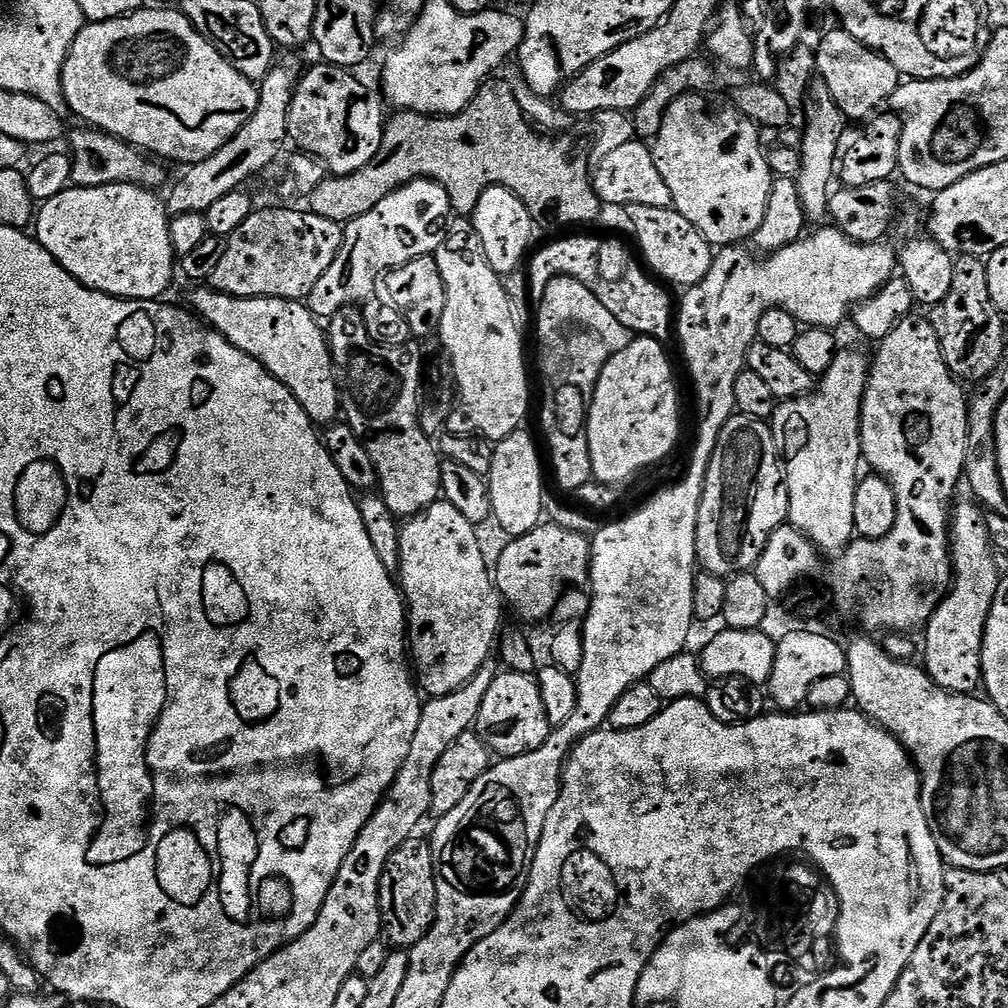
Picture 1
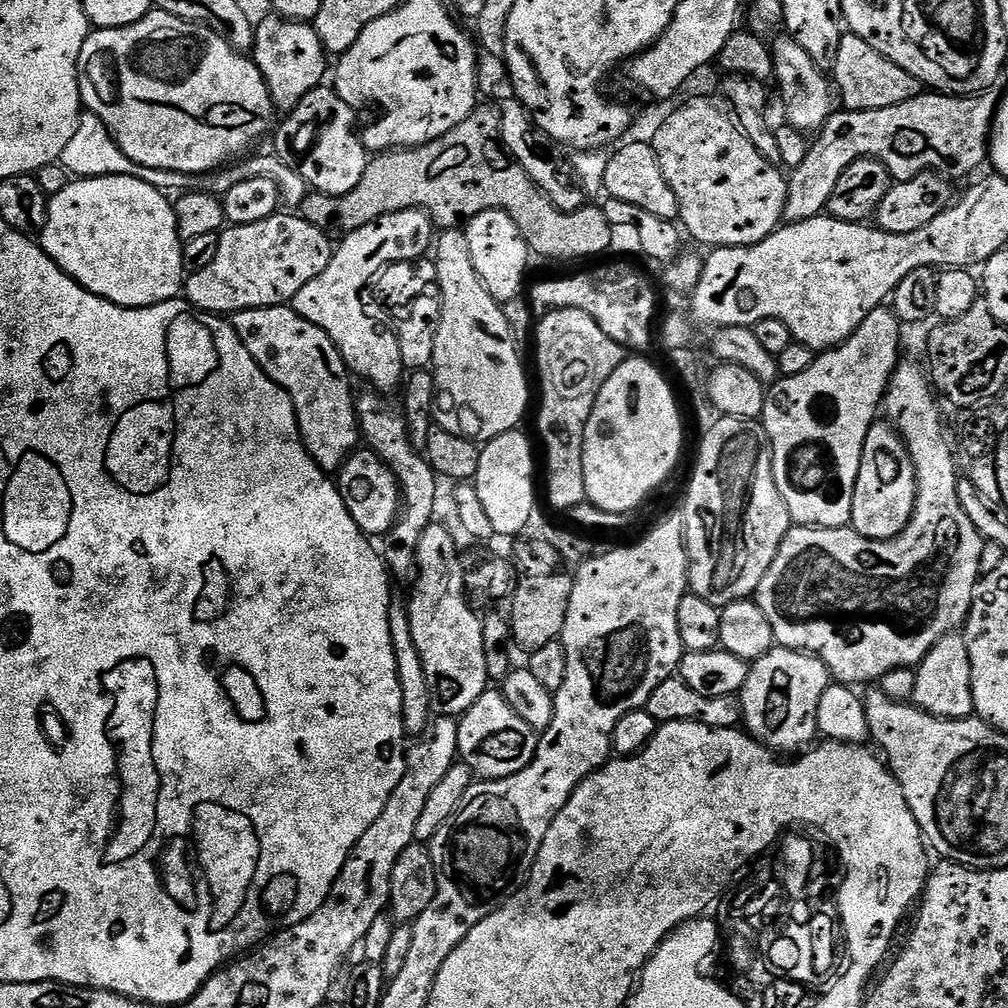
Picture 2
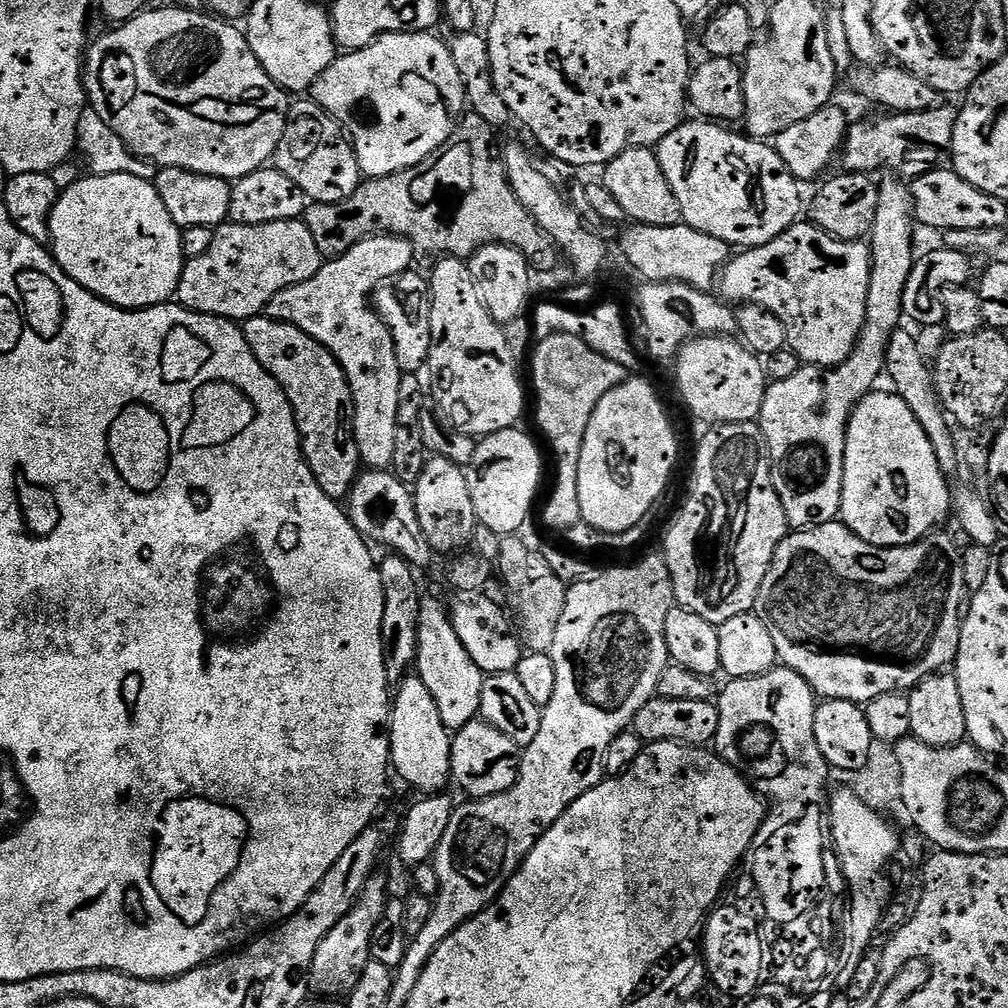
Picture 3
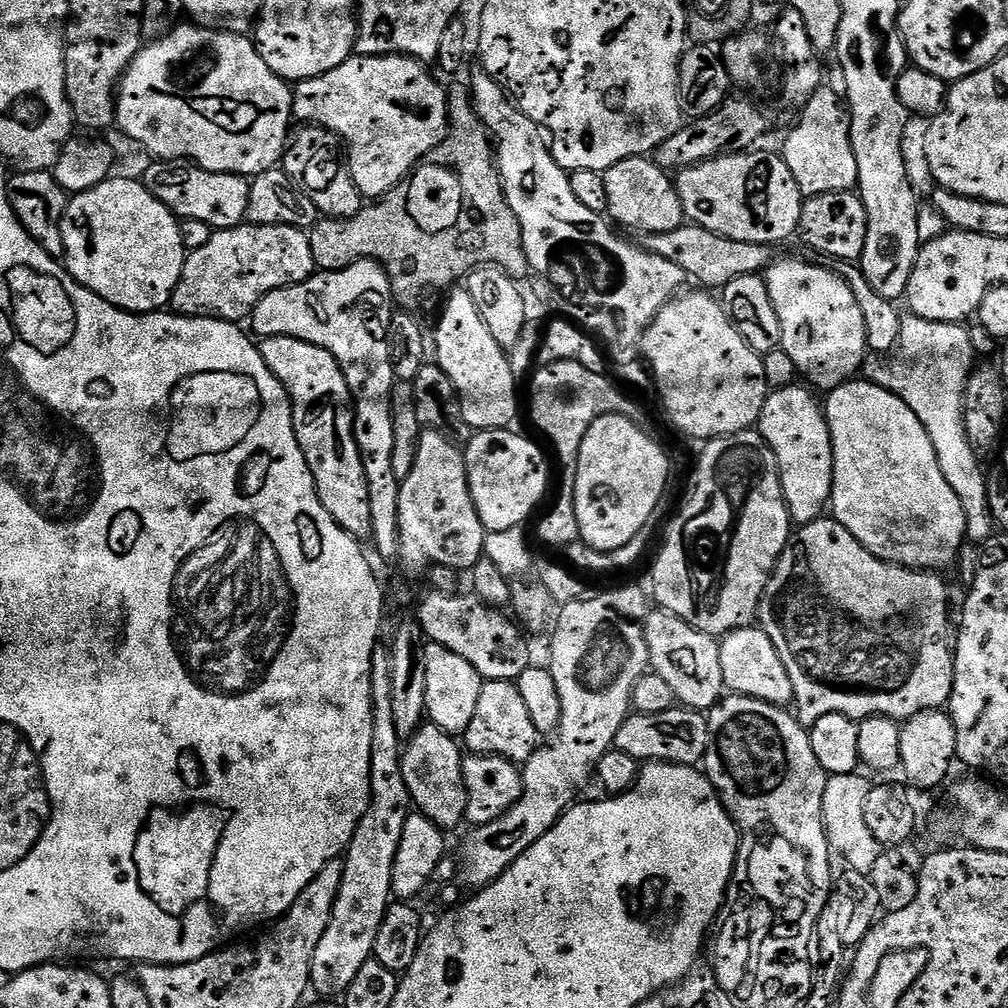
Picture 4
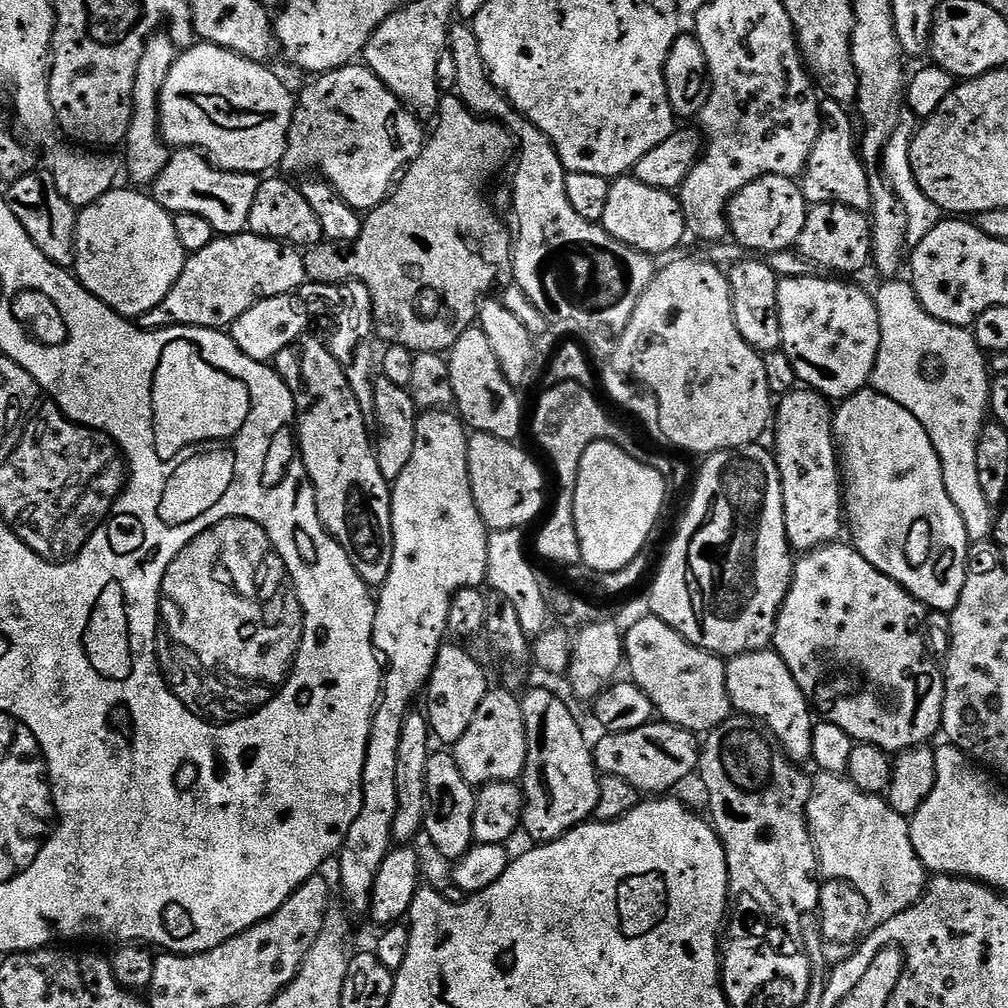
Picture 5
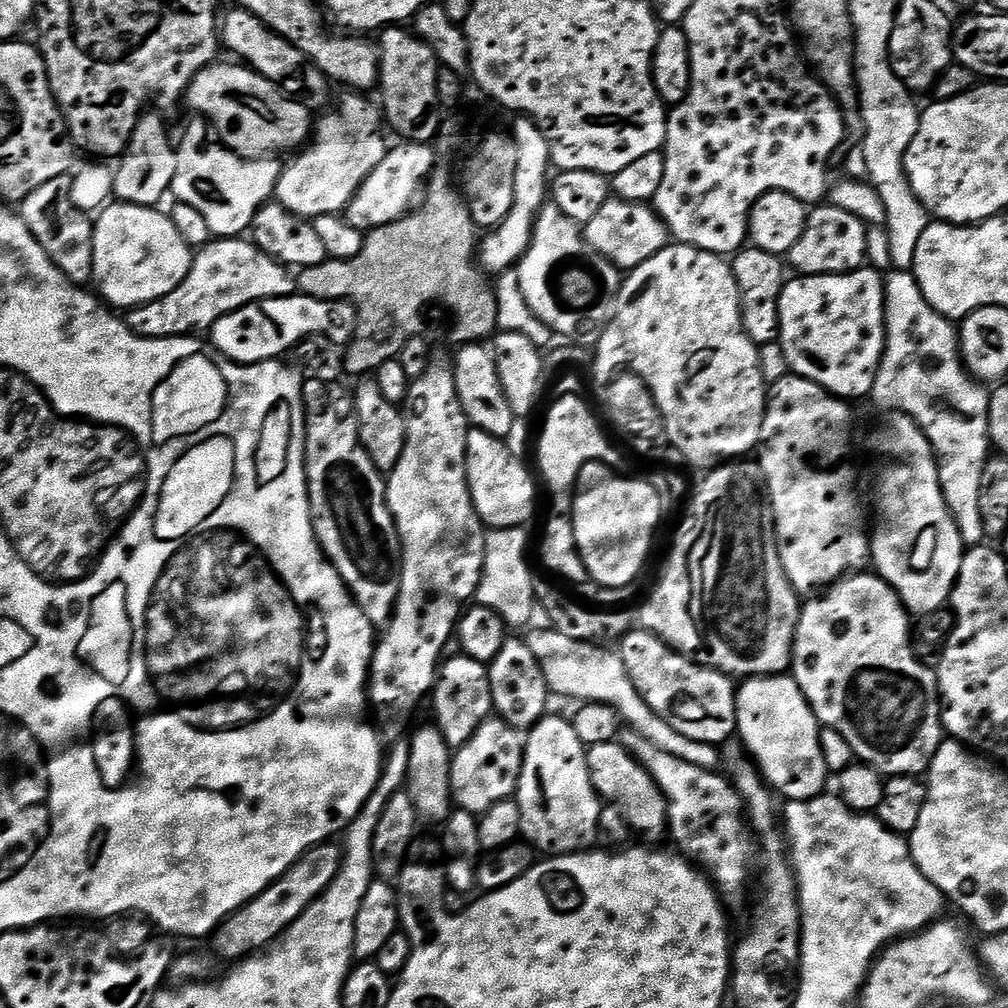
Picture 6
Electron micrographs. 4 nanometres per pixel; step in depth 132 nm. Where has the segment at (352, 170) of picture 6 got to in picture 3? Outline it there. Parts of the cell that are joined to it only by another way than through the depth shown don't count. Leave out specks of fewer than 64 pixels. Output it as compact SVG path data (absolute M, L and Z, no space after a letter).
M431 31L388 32L370 46L337 55L333 64L312 83L310 98L346 129L365 177L382 178L418 166L418 162L439 152L452 136L452 129L457 127L458 117L465 111L464 87L458 66L454 66L452 49L432 35L436 34Z

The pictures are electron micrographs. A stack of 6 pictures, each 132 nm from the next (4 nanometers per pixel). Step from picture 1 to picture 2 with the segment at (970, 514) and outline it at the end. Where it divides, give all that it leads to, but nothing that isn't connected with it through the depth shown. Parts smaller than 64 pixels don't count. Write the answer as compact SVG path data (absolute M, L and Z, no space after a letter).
M949 634L943 636L926 658L916 668L916 685L912 695L916 707L941 720L966 720L973 715L974 698L970 682L970 658L966 650L963 635Z

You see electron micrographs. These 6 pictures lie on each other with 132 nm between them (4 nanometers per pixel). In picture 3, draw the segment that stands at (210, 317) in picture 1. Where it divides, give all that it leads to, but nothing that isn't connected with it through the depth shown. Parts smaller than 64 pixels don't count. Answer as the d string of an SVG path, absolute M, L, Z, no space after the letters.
M261 314L243 321L242 331L254 358L282 386L296 415L300 447L320 489L331 500L347 501L348 492L362 471L352 433L352 391L342 366L310 334Z

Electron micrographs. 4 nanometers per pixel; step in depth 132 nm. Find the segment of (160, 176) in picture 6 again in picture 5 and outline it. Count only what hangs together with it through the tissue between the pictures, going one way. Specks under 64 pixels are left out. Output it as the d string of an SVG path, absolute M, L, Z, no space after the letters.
M157 31L155 36L148 39L142 52L142 62L138 62L138 70L134 74L132 117L128 127L126 149L128 148L128 176L136 186L152 185L158 174L162 174L162 170L166 170L168 165L170 148L160 134L160 95L162 86L166 86L166 74L170 74L177 55L178 49L172 37L167 31Z

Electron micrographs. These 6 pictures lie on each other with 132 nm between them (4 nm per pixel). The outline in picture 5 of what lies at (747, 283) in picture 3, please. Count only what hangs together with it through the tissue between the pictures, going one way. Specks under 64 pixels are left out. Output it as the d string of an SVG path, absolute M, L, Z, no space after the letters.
M786 276L781 279L778 286L778 310L782 326L780 348L790 360L797 381L832 402L846 400L856 392L869 387L880 345L875 299L869 293L867 296L862 289L855 288L852 284L843 284L840 280L843 279L824 276Z

